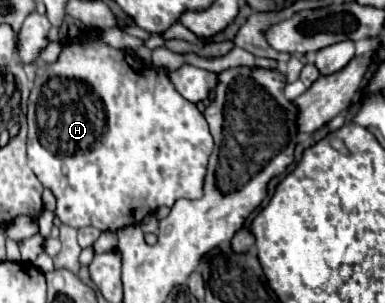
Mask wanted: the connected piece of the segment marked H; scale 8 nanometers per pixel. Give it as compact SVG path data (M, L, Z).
M88 33L82 37L82 45L74 45L74 43L66 45L66 49L62 49L62 53L54 65L40 65L34 81L36 81L36 85L34 85L34 89L30 93L30 101L28 101L28 165L34 171L34 175L40 179L40 183L54 193L56 203L58 203L56 215L60 217L60 221L64 225L70 225L76 229L92 225L100 231L118 231L120 227L140 223L148 213L154 213L160 205L172 207L174 201L180 197L186 197L186 199L202 197L202 183L204 183L204 175L206 175L208 157L214 149L214 141L208 131L208 123L206 123L204 115L200 115L198 107L188 103L174 89L174 85L170 85L170 79L164 69L158 69L152 63L142 63L128 51L118 51L118 49L106 47L106 45L98 43L94 35Z

